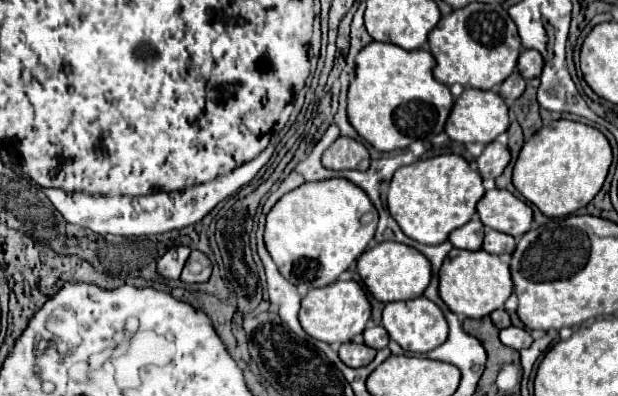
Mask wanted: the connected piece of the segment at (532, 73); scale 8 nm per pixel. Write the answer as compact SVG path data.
M525 49L525 51L519 55L517 69L519 69L519 73L521 73L525 79L539 77L539 73L541 73L541 69L543 69L543 59L541 59L539 53L535 53L533 49Z

